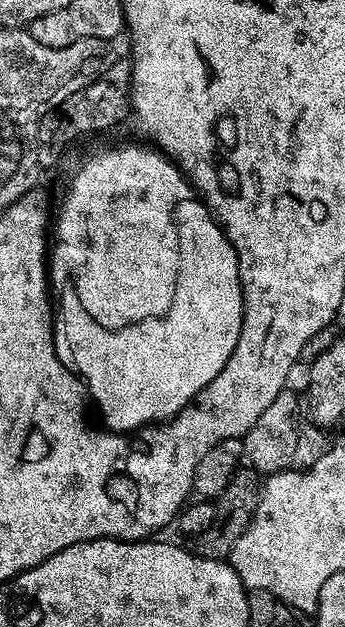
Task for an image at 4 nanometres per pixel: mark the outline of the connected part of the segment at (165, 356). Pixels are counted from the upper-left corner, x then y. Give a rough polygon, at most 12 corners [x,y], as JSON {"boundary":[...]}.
{"boundary":[[108,145],[54,213],[52,338],[111,432],[226,367],[236,248]]}

